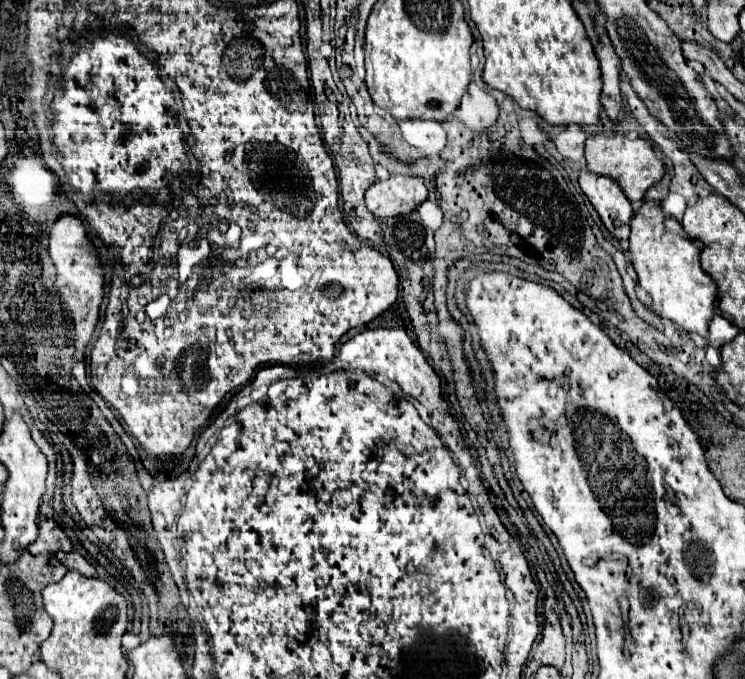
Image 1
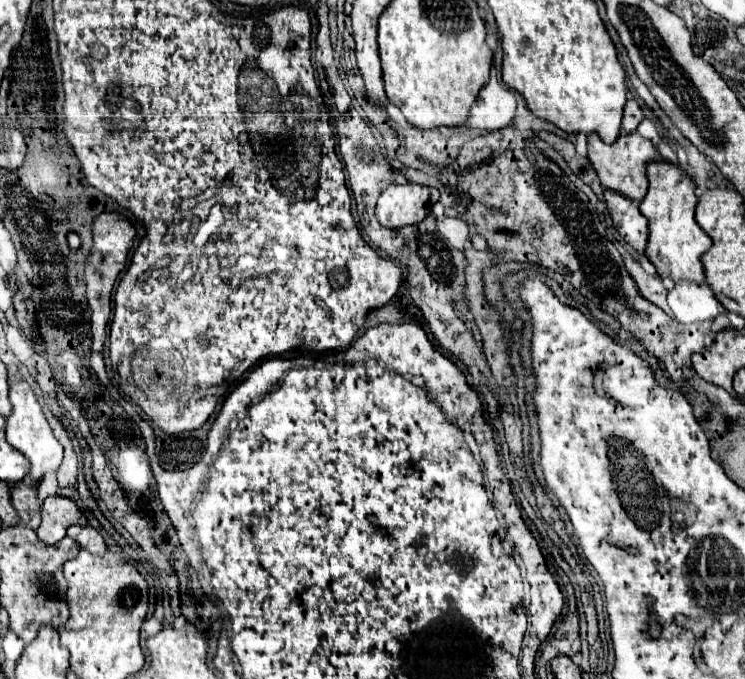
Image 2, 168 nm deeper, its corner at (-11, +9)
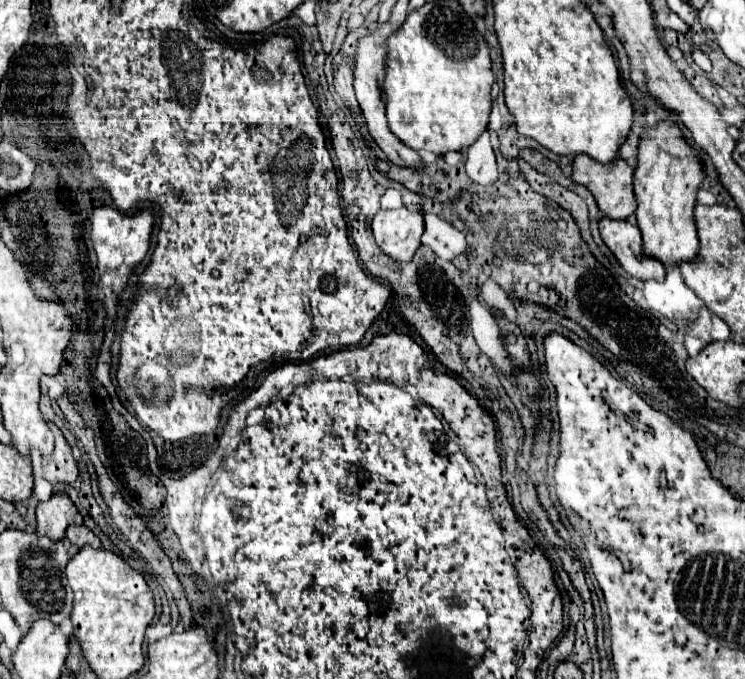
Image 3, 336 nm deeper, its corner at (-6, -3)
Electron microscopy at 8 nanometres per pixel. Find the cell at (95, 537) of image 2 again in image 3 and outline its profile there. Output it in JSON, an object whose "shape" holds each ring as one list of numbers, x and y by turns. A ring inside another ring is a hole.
{"shape":[[70,526,70,532,74,532,76,536,74,536,74,544,78,546,78,548,82,548,82,546,86,546,86,544,90,544,92,548,98,548,100,546,100,540,86,528,86,526]]}

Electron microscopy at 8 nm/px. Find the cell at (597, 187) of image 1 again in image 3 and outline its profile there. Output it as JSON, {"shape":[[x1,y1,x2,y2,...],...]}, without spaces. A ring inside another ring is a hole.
{"shape":[[602,218,600,236,628,274,632,274,634,278,638,278,642,282,646,282,646,280,662,282,664,280,664,276,666,276,664,266,658,260,648,258,642,252,642,236,634,224,626,222,626,220]]}

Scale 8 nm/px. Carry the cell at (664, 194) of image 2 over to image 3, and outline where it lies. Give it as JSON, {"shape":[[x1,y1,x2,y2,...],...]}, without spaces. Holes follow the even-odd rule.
{"shape":[[658,122,656,128,642,132,638,166,634,170,634,192,638,200,636,220,642,232,646,256,660,260,666,268,690,262,698,254,700,244,692,212,702,180,704,172,698,154,684,142,678,126,672,122]]}

